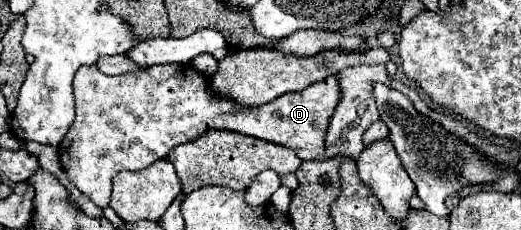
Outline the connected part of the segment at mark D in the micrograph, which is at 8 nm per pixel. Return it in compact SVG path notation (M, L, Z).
M158 64L142 72L130 72L130 74L120 74L120 76L106 76L96 66L80 66L80 72L76 72L76 78L74 78L74 96L76 96L76 118L68 134L58 146L60 164L66 170L68 180L84 196L88 196L96 206L106 208L110 202L112 178L118 172L142 170L150 166L152 162L166 158L174 146L196 140L208 128L234 130L240 134L256 136L272 144L292 148L302 162L320 160L324 156L324 134L330 122L330 116L340 100L340 86L338 86L338 78L330 76L322 82L310 84L302 92L282 94L268 104L242 108L240 104L234 104L234 100L230 98L216 96L208 86L208 78L196 72L192 64Z

